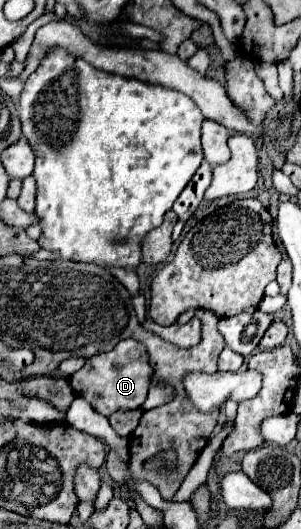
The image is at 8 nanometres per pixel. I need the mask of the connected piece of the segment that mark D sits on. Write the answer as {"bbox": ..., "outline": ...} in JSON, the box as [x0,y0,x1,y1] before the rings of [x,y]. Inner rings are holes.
{"bbox":[71,339,151,417],"outline":[[[123,339],[117,343],[117,347],[109,353],[101,353],[97,357],[91,357],[83,369],[79,369],[77,373],[71,375],[71,387],[77,395],[81,395],[83,399],[87,399],[91,403],[91,407],[109,417],[111,413],[115,413],[117,409],[137,409],[143,405],[143,401],[147,399],[147,391],[151,385],[151,363],[145,351],[145,345],[141,345],[135,339]],[[131,349],[139,349],[141,357],[137,361],[129,359],[129,351]]]}

